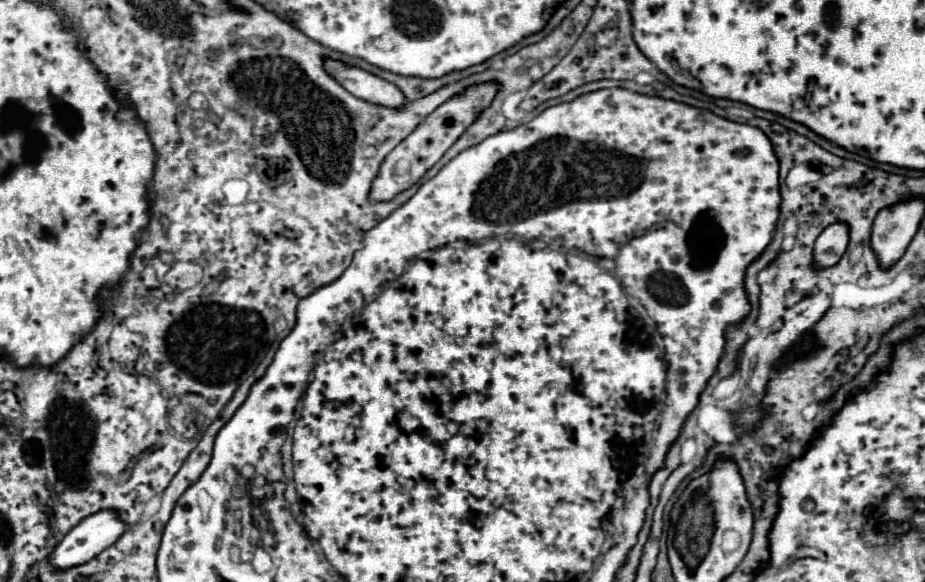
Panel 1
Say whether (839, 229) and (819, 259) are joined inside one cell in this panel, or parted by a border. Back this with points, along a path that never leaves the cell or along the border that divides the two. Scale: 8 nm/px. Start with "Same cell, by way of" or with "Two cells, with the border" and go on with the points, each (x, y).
Same cell, by way of (817, 253)

